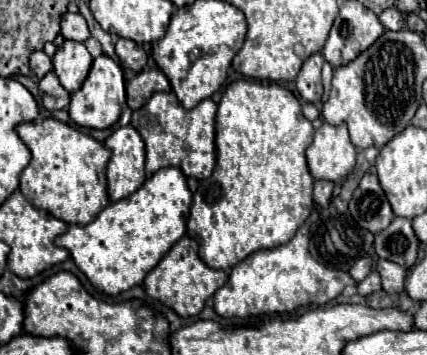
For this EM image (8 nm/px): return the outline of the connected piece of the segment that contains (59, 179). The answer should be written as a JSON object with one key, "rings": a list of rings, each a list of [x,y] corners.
{"rings":[[[46,118],[40,124],[22,122],[16,126],[16,132],[32,152],[30,164],[20,174],[20,192],[34,208],[42,208],[66,224],[88,224],[108,206],[108,148],[56,118]]]}

